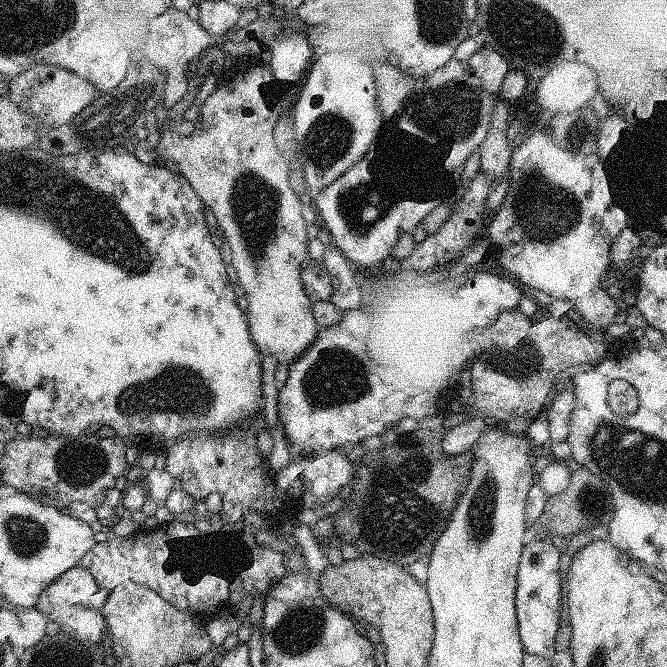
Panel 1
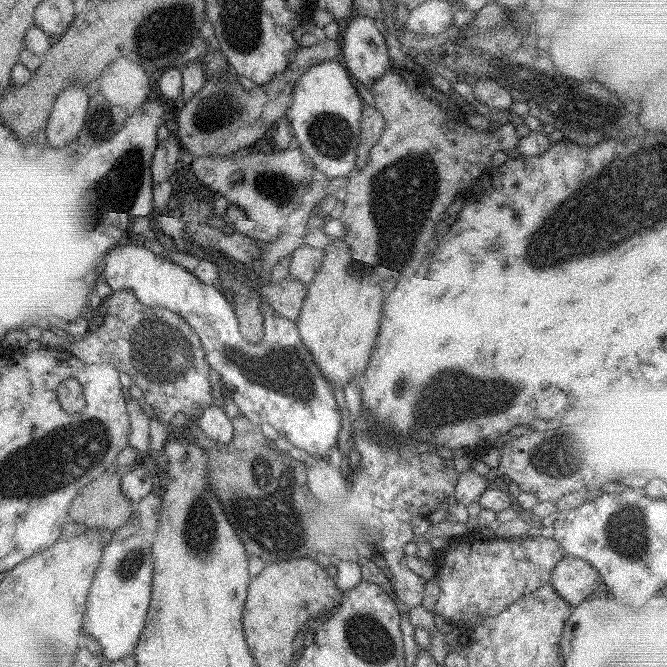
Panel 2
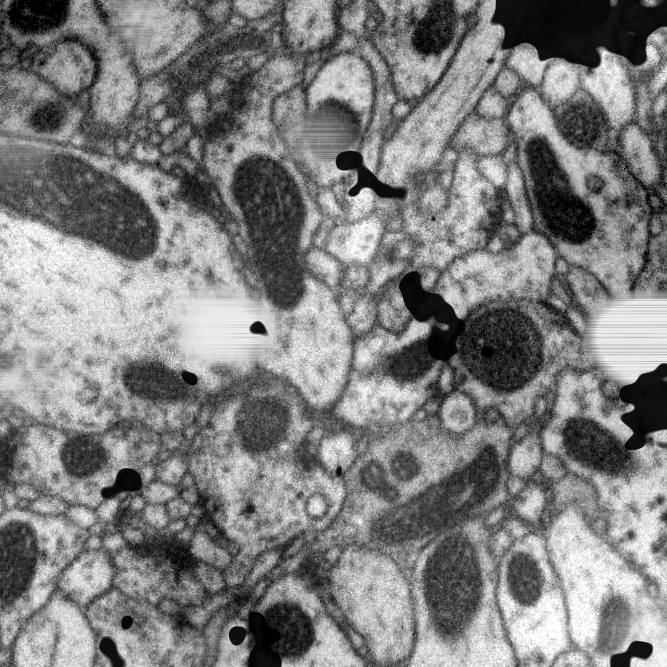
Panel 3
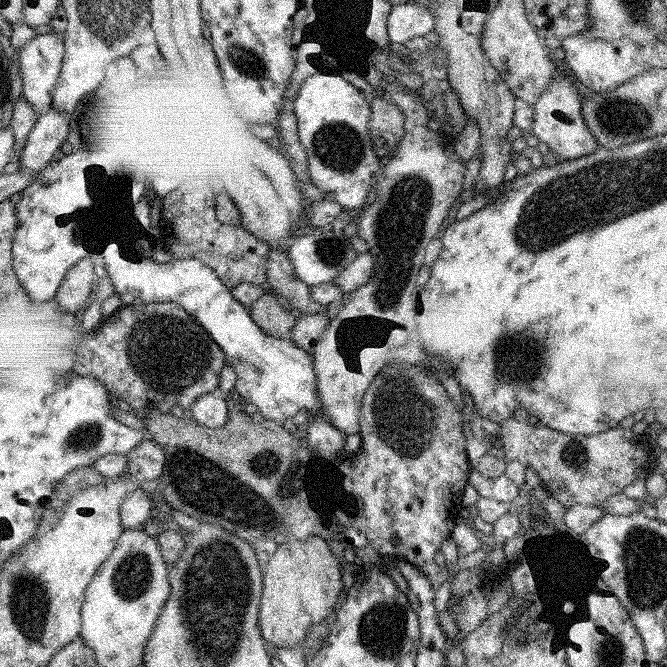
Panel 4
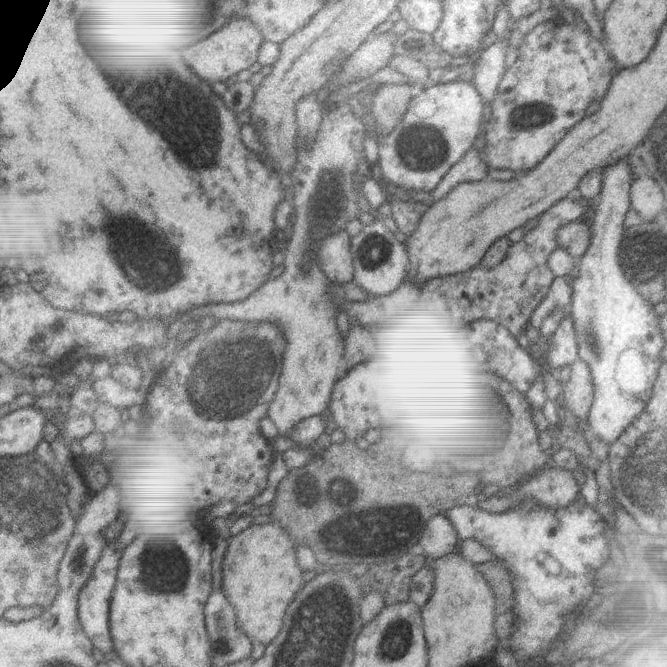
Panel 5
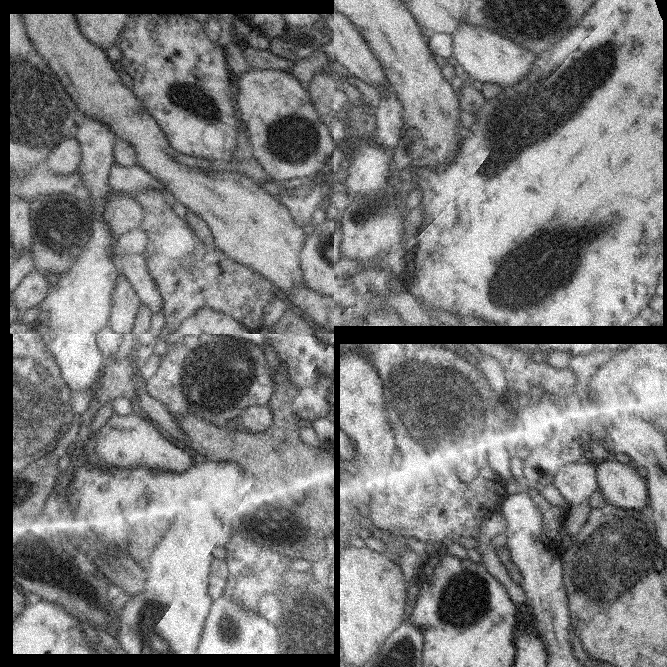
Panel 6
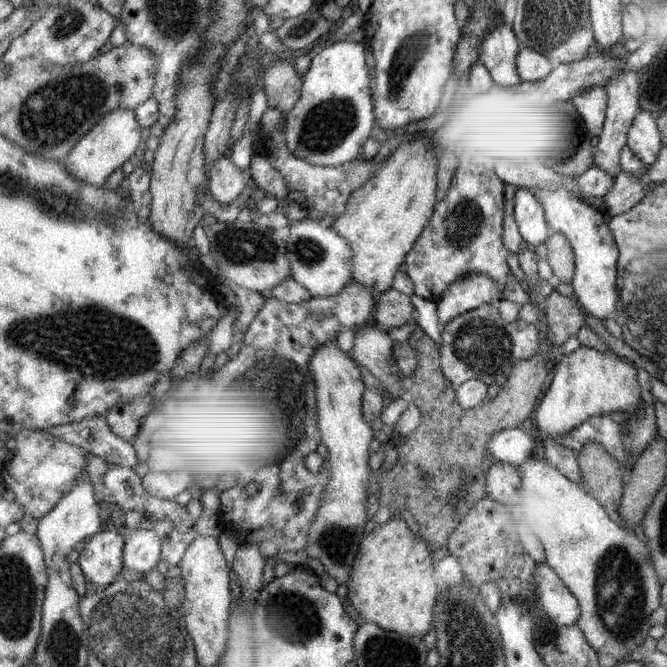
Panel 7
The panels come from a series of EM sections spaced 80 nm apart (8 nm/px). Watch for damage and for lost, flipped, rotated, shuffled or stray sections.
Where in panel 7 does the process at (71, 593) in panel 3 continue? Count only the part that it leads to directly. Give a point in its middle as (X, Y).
(101, 564)

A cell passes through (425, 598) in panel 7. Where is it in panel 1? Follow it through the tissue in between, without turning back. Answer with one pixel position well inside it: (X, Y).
(372, 588)

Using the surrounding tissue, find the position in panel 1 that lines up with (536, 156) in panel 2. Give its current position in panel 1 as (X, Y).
(142, 166)

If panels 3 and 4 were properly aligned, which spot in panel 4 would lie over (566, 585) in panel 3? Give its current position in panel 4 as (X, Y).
(83, 583)

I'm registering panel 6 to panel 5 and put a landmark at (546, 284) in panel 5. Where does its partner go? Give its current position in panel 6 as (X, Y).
(152, 262)

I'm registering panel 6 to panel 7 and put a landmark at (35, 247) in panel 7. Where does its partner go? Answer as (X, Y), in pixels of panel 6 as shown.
(585, 141)

